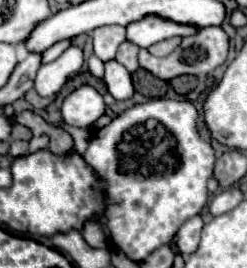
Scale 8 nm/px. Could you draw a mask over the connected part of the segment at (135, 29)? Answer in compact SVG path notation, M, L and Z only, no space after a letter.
M145 16L127 26L127 40L139 48L149 48L155 42L173 36L191 36L199 30L201 28L193 28L193 24L173 24L171 20L161 20L161 16Z

